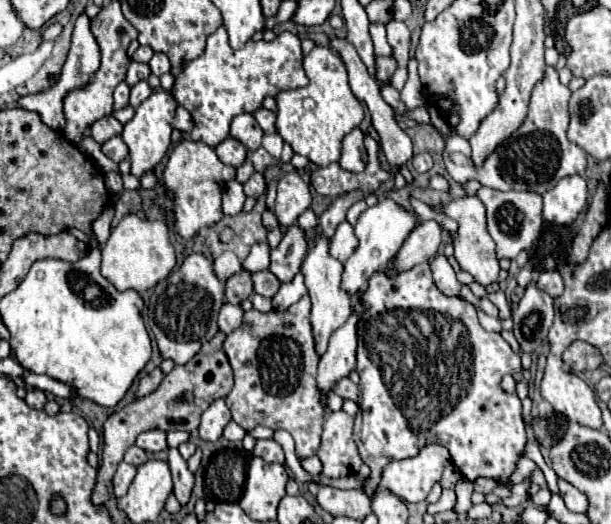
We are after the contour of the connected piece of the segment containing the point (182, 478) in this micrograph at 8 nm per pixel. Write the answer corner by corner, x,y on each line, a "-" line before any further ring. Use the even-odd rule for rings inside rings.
170,448
168,452
168,464
172,466
172,478
174,478
174,496
178,498
180,506
186,506
192,494
194,476
186,466
186,460
178,454
178,448

